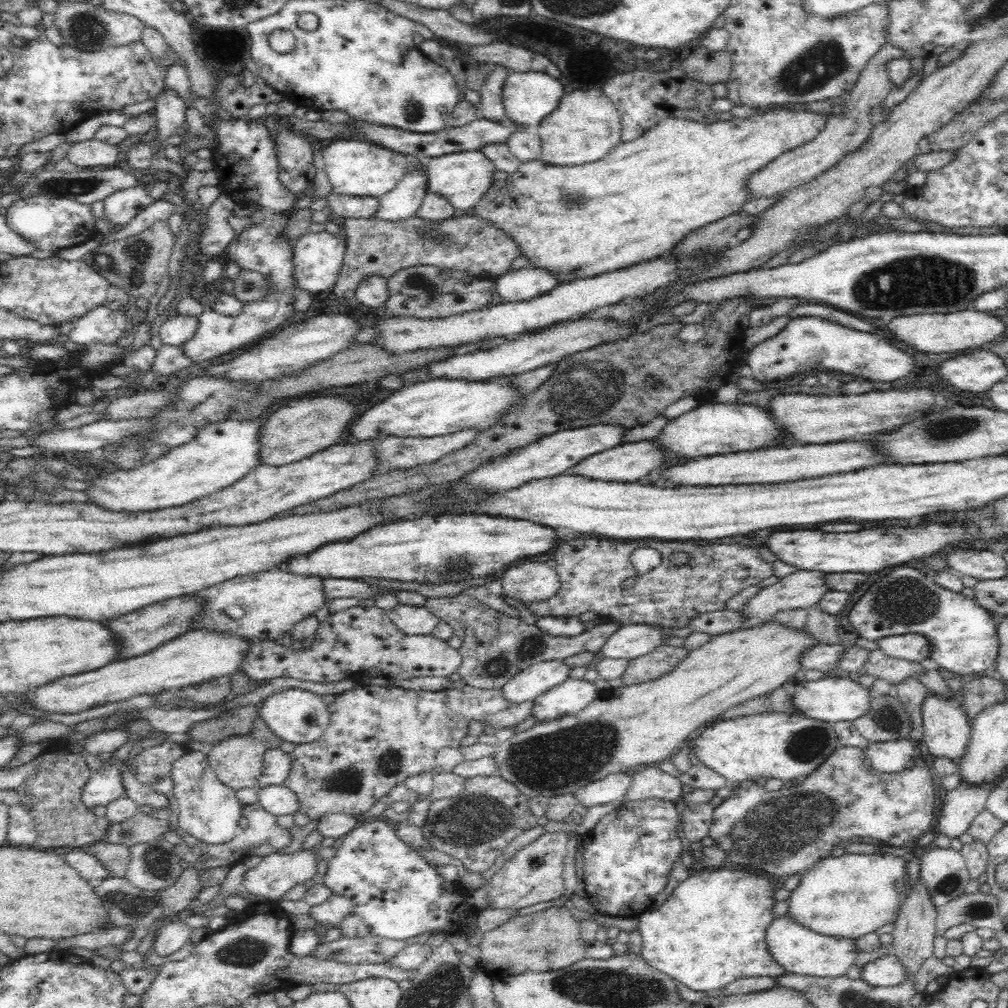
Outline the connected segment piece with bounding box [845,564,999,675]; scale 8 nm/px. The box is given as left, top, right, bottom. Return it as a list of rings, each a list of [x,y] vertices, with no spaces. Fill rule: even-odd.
[[[902,564],[875,580],[845,615],[849,624],[868,640],[892,634],[916,633],[928,641],[928,658],[956,674],[980,674],[994,667],[998,654],[997,623],[974,599],[952,592],[928,579],[923,570]]]

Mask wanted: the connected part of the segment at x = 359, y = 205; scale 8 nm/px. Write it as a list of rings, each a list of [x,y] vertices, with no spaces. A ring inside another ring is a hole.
[[[330,192],[326,206],[342,218],[371,218],[379,206],[379,197],[352,196]]]

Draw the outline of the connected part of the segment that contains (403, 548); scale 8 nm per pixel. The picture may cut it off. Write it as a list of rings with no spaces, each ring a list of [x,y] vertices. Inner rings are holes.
[[[481,512],[422,514],[412,520],[392,520],[368,528],[342,542],[326,542],[308,554],[296,554],[276,568],[303,577],[351,578],[362,576],[400,582],[456,583],[506,570],[522,558],[532,558],[558,544],[553,528],[518,518]]]

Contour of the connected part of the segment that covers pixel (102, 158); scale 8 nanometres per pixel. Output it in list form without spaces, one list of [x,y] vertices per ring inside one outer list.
[[[94,137],[74,143],[67,156],[68,160],[80,169],[105,168],[116,162],[118,147]]]

